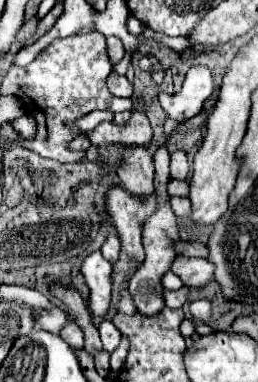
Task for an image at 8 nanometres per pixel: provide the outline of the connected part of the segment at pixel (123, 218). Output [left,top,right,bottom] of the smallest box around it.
[108,185,156,265]

